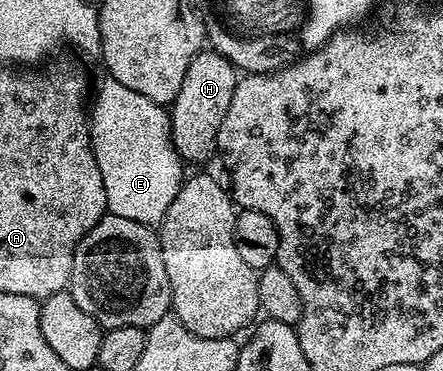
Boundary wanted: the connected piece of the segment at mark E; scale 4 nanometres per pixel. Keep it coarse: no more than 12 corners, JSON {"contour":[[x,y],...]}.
{"contour":[[103,80],[88,114],[107,212],[154,227],[184,182],[167,108]]}

